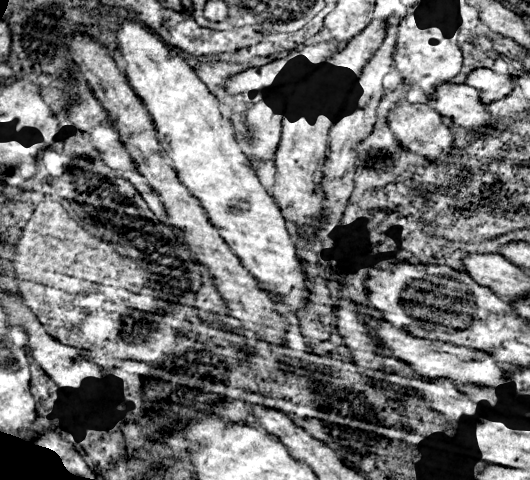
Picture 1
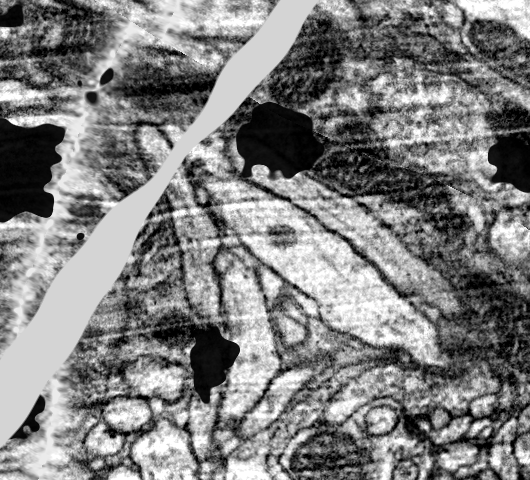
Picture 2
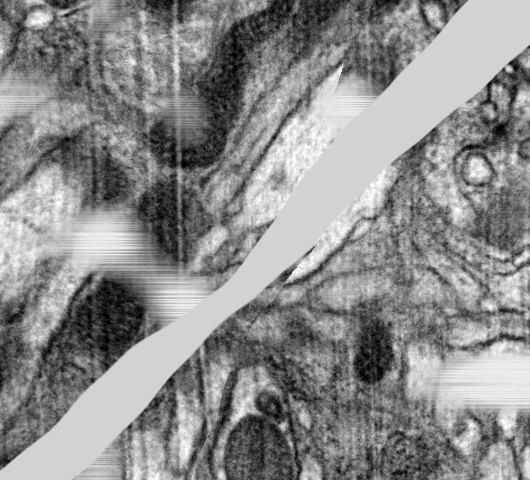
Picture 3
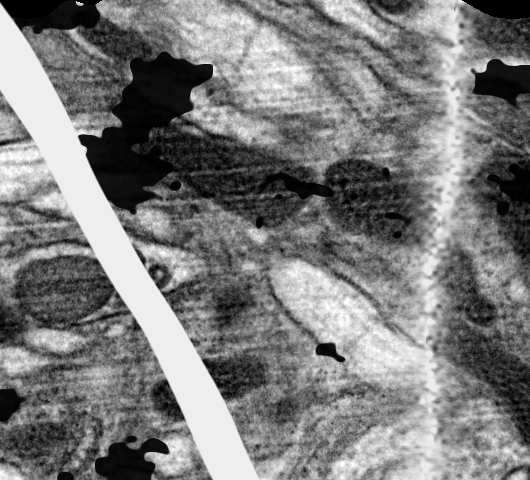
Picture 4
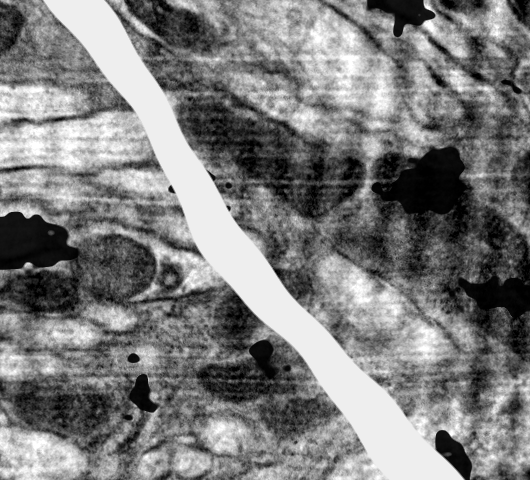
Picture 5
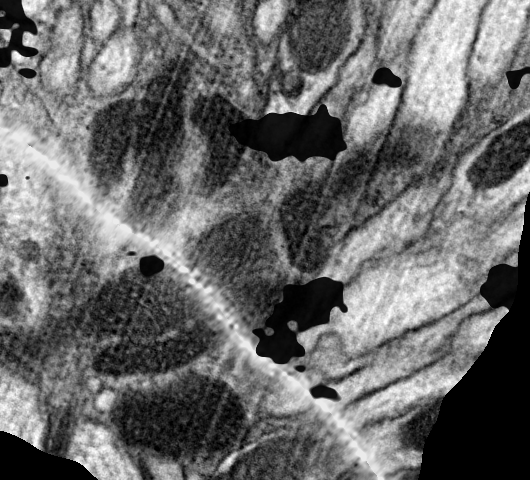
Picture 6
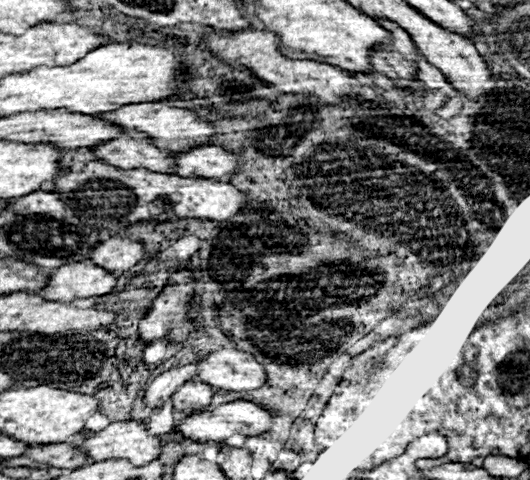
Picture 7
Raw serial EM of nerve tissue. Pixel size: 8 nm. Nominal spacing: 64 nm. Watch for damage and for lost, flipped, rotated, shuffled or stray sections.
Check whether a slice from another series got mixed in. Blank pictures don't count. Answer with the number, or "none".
none

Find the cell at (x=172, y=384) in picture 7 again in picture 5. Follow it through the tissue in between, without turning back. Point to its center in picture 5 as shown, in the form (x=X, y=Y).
(x=153, y=465)

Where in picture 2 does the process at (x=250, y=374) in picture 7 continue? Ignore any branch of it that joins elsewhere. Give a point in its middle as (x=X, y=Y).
(x=149, y=377)

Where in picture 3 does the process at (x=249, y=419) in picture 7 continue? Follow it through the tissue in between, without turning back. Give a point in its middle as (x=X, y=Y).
(x=469, y=293)

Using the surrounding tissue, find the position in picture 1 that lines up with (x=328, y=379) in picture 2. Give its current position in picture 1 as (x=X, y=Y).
(x=251, y=65)

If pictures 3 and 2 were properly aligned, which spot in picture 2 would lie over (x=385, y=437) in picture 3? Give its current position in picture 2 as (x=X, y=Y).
(x=107, y=349)

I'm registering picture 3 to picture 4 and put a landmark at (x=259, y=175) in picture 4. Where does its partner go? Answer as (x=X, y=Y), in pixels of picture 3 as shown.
(x=156, y=226)

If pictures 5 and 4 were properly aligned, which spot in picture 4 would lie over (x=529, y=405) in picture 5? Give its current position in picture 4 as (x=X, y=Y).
(x=492, y=424)

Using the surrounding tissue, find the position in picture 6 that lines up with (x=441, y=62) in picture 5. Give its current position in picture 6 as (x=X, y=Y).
(x=373, y=380)

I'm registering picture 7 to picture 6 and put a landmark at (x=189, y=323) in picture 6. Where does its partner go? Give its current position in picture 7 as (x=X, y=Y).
(x=428, y=169)

